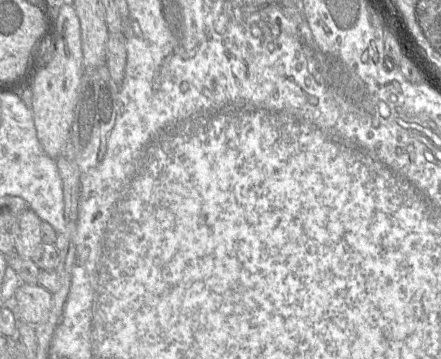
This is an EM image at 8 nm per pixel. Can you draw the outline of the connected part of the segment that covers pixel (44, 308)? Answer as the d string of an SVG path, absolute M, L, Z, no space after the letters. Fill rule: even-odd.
M22 283L6 306L14 310L18 321L37 326L47 319L52 300L53 294L39 284Z

